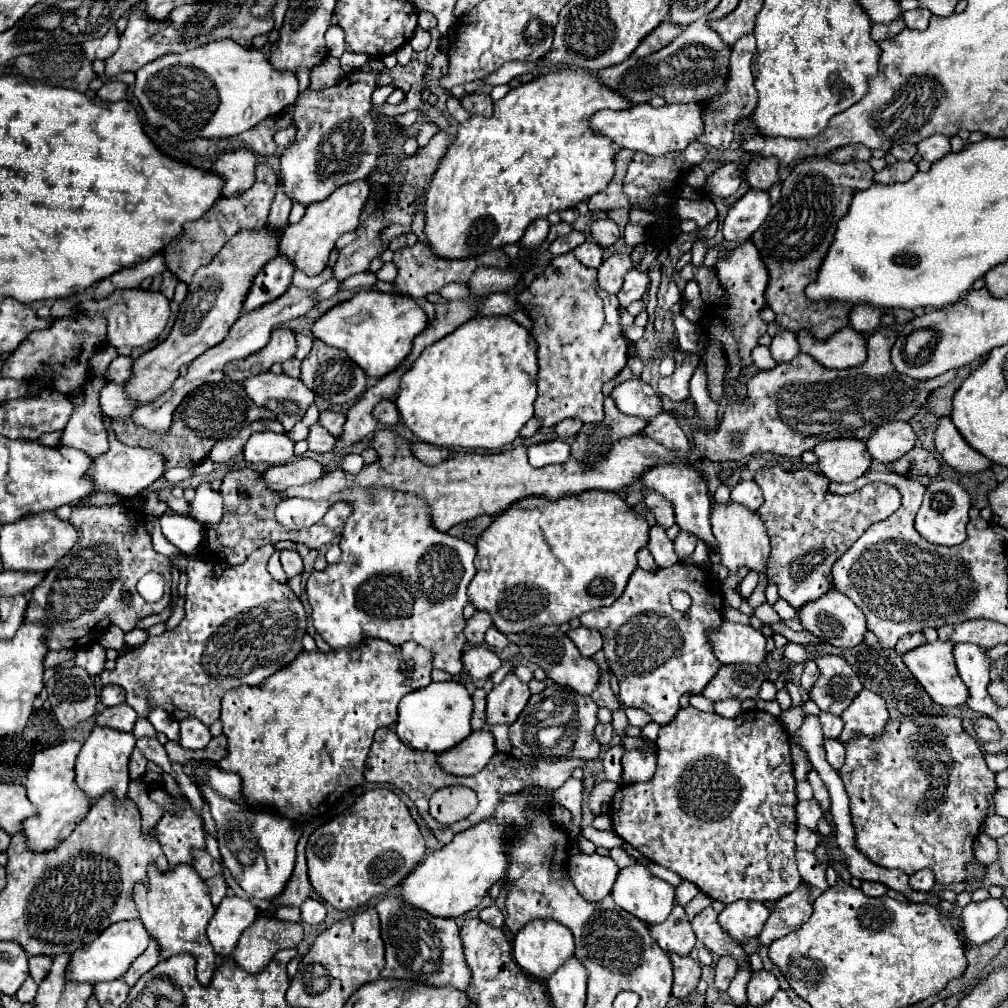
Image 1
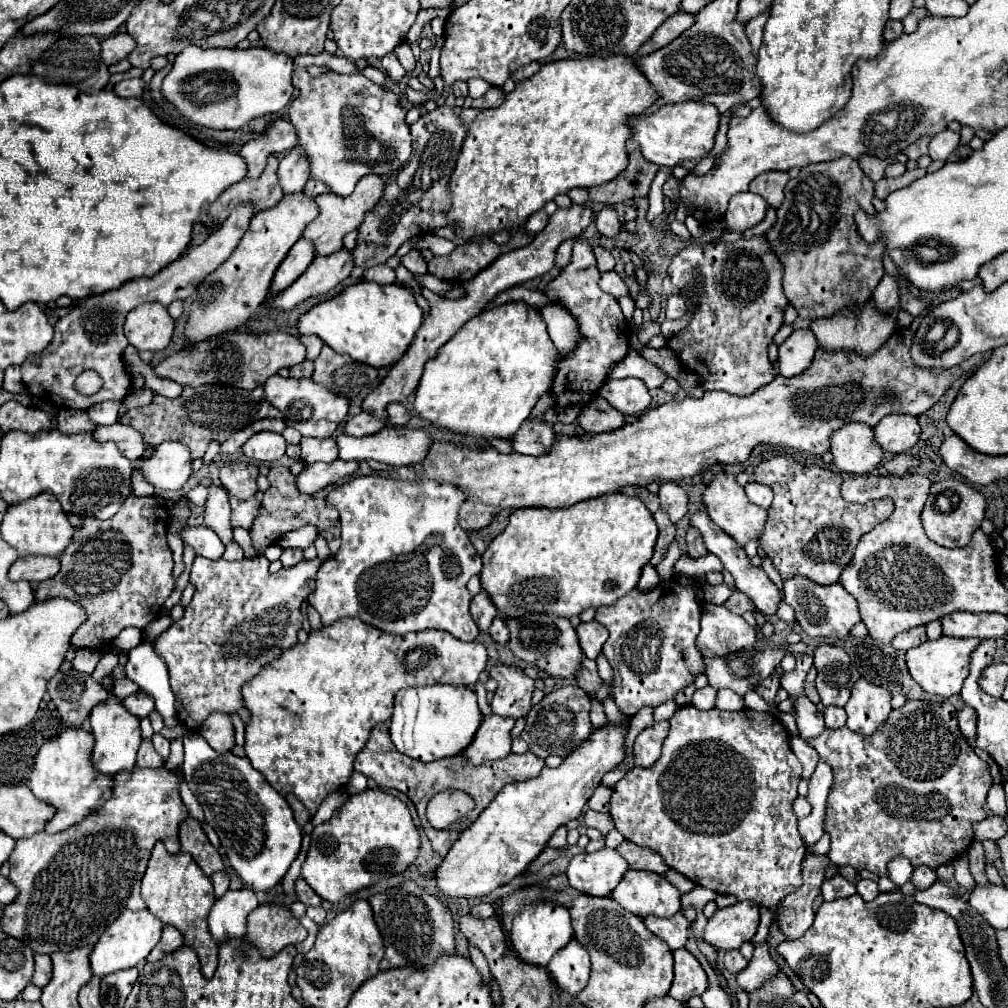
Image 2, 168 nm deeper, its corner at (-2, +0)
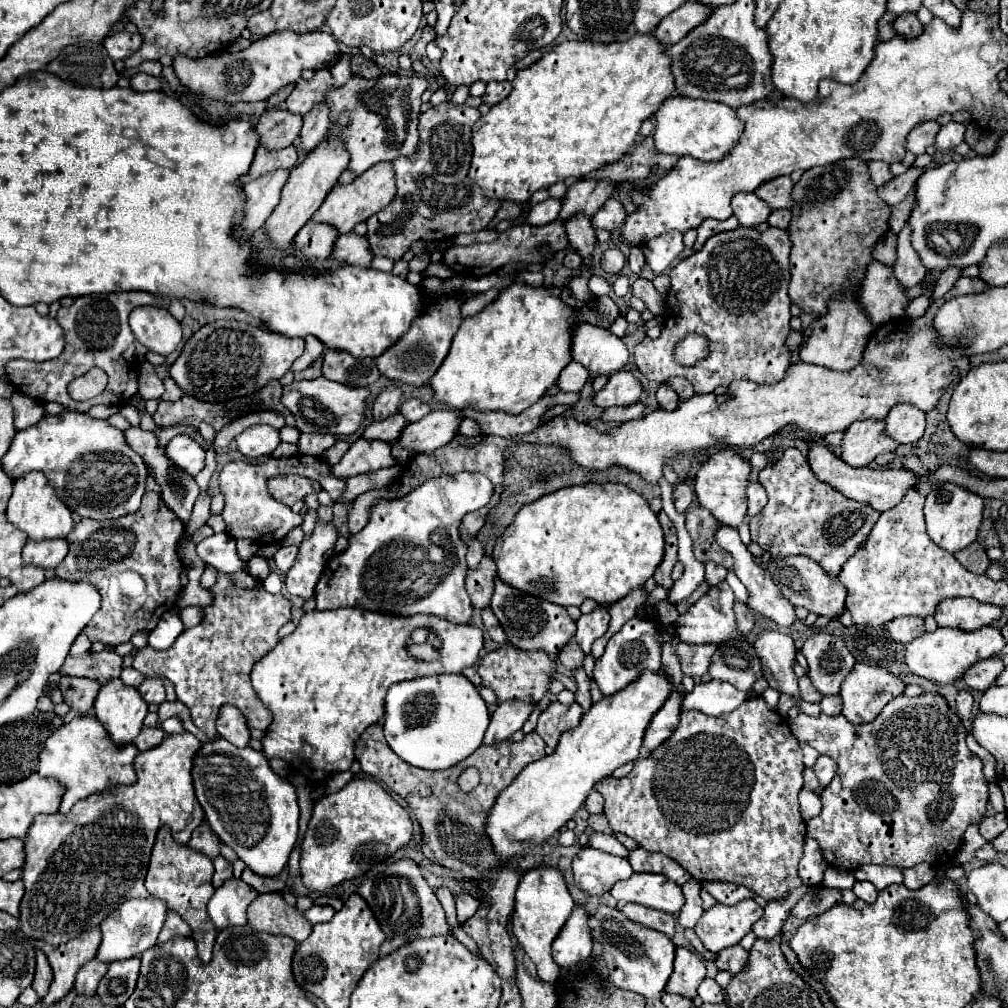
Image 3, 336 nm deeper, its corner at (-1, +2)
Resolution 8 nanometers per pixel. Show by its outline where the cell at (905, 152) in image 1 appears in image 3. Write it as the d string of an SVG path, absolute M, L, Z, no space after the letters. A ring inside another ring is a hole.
M925 122L917 128L913 128L907 136L907 150L911 150L913 154L925 154L927 146L931 146L935 142L937 132L941 130L939 122Z

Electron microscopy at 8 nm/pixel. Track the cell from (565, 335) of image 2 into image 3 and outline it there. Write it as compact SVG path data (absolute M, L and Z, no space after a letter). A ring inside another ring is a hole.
M585 322L575 324L575 328L573 328L573 360L583 364L587 370L609 376L613 372L619 372L625 366L627 358L629 358L629 354L625 352L625 344L609 330L603 330L603 328L585 324Z

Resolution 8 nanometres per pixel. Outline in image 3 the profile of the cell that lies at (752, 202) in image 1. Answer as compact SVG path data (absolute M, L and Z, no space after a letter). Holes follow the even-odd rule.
M735 194L731 204L741 226L759 226L761 222L767 222L771 214L771 208L755 194Z

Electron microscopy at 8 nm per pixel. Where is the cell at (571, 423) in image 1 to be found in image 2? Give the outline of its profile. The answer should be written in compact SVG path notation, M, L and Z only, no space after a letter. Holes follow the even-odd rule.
M596 396L596 400L588 408L580 410L576 422L584 432L600 434L600 432L620 428L624 424L624 418L626 416L616 408L612 408L602 396Z

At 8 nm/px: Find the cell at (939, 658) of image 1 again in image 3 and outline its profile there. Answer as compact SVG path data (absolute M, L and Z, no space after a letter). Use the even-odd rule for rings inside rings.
M983 626L971 632L959 628L937 628L935 632L925 632L923 636L917 636L913 642L905 644L905 664L921 678L945 684L959 680L975 662L997 656L1005 644L1005 638L995 626Z

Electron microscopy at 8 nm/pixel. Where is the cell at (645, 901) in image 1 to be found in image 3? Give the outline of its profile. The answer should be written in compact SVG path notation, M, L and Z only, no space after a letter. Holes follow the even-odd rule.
M633 874L631 878L617 882L611 888L611 896L619 902L637 902L647 908L679 914L685 904L681 886L661 874Z

